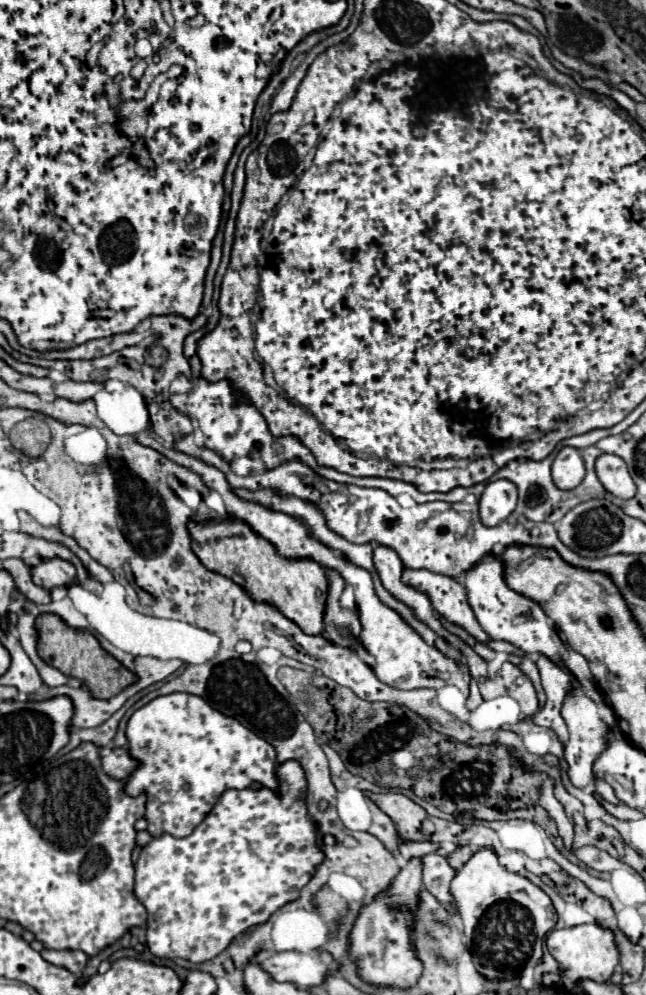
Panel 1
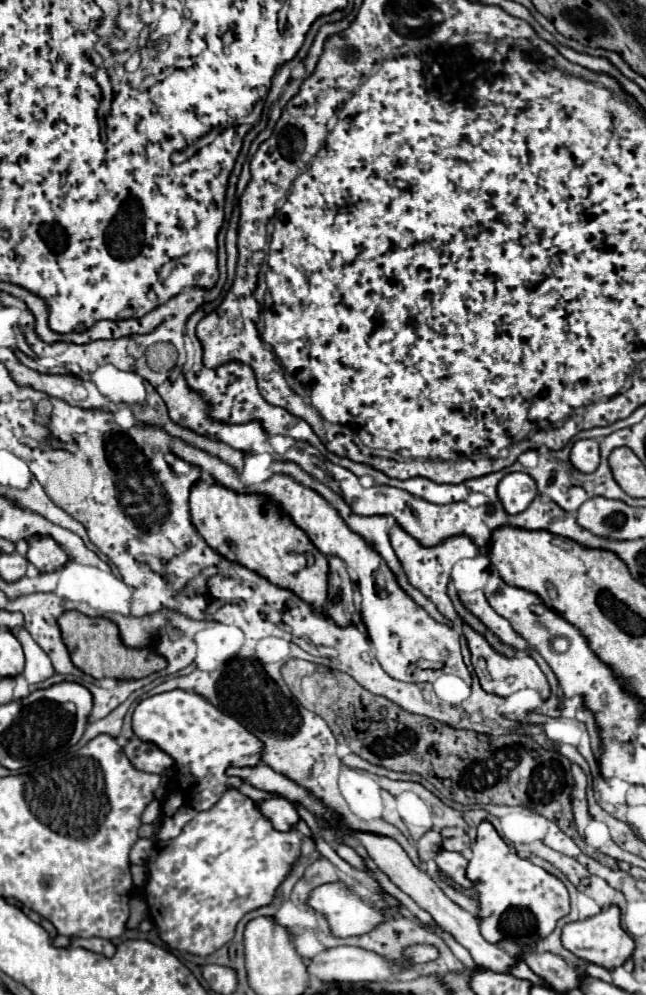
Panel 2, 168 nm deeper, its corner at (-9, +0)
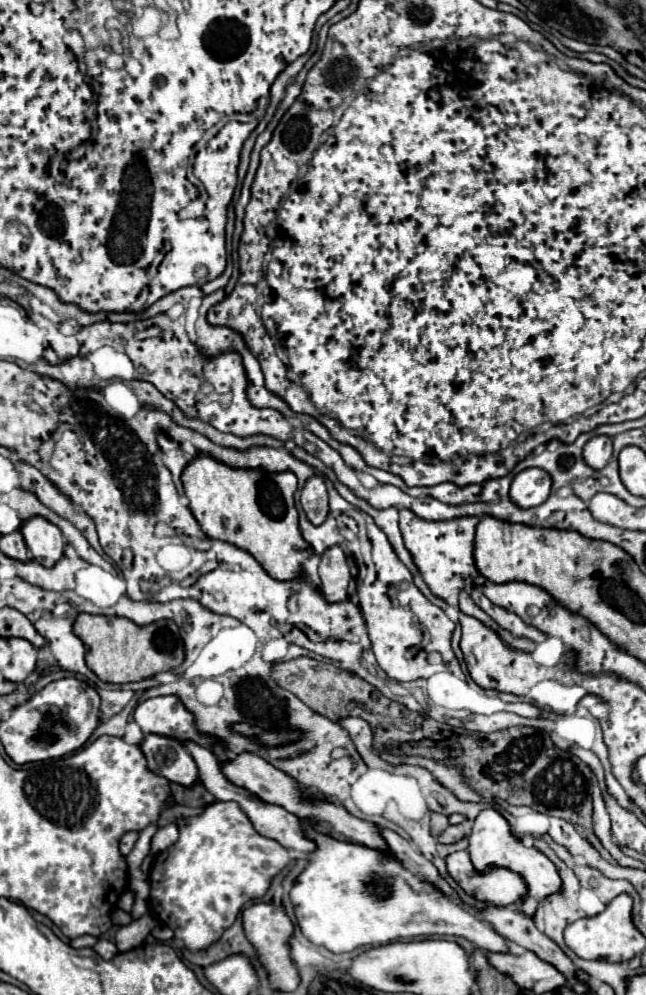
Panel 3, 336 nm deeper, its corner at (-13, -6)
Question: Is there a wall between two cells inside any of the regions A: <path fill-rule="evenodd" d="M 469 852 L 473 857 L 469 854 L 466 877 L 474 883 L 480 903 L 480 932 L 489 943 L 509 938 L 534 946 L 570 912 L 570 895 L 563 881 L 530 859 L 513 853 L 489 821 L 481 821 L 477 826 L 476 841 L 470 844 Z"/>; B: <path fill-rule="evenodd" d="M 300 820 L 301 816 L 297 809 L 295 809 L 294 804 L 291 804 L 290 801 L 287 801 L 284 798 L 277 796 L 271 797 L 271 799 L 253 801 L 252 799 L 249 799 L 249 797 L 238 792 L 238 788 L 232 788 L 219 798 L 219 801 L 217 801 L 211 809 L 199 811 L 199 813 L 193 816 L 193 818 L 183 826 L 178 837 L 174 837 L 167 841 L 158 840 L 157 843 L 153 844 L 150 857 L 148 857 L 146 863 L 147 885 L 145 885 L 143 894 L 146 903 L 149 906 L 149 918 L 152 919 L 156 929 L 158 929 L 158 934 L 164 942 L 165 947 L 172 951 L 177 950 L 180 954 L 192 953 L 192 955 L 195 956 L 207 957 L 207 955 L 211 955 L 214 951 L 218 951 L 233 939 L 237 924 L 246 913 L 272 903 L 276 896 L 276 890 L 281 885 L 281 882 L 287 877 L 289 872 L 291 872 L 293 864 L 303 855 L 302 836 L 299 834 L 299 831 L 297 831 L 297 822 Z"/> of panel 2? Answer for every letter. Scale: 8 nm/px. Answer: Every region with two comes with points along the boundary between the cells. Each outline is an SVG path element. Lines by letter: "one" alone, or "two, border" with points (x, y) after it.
A: one
B: two, border (254, 801), (256, 808), (277, 830), (286, 831), (294, 827), (296, 828)

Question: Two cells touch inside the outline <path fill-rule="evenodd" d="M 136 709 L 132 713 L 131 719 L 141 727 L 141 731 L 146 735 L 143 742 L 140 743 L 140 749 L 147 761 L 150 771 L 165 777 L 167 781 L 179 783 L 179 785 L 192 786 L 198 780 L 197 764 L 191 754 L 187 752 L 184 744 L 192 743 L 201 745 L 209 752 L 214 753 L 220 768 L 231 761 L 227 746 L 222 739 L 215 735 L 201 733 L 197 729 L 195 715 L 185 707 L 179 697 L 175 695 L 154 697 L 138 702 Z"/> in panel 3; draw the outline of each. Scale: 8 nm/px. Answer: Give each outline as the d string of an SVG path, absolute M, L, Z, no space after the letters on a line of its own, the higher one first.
M175 695L154 697L153 699L147 699L138 702L136 709L132 713L131 719L141 727L141 731L144 735L158 735L160 737L167 737L168 739L173 739L181 744L196 744L209 749L209 752L214 753L220 768L231 761L231 755L229 755L227 746L225 746L222 739L215 737L215 735L201 733L197 729L197 724L195 722L195 715L185 707L179 697Z
M146 735L140 749L150 771L179 785L192 786L198 780L197 764L184 744L167 737Z

